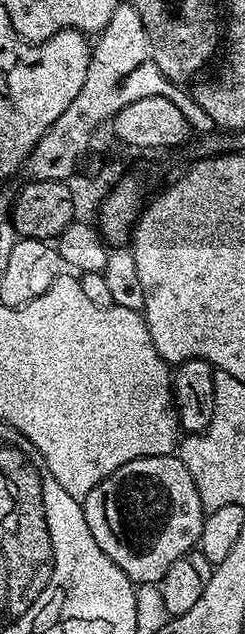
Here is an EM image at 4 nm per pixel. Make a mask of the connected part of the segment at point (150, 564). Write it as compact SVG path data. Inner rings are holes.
M179 456L139 457L114 471L90 495L82 498L84 518L94 535L94 543L136 585L155 585L174 567L174 559L193 552L203 533L206 510L198 495L198 487L180 462Z

